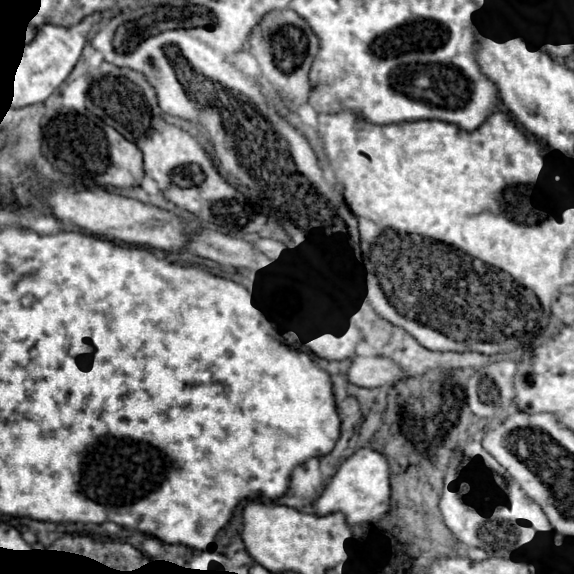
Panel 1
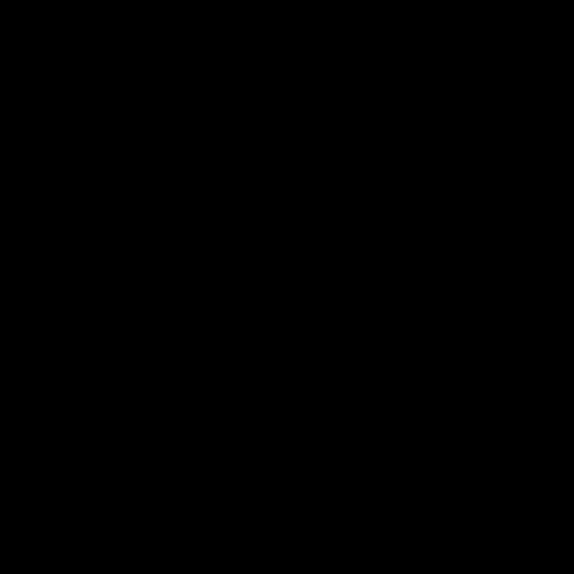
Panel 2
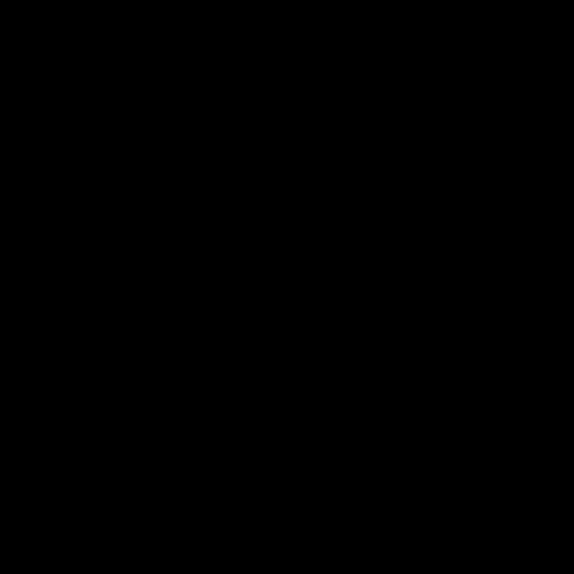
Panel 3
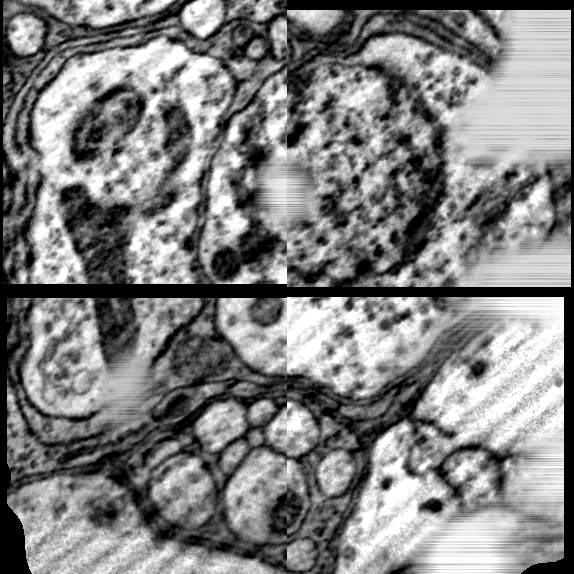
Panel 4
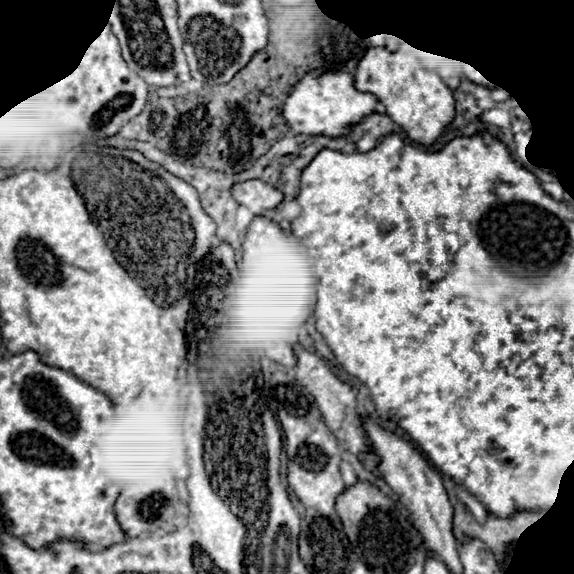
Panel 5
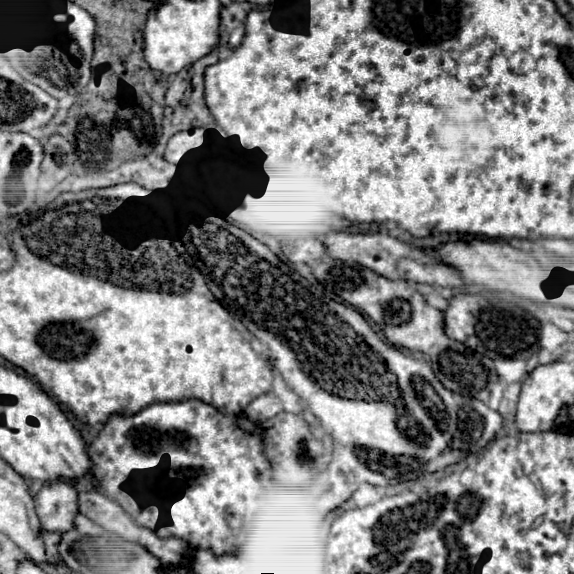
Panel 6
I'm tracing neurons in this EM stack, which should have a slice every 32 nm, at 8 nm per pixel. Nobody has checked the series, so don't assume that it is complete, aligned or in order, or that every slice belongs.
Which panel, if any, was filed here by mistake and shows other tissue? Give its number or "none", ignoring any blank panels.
4

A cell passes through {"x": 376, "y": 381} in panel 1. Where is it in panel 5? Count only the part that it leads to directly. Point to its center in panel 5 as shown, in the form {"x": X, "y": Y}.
{"x": 257, "y": 196}

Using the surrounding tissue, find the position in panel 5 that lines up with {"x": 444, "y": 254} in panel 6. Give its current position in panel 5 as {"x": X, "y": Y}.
{"x": 387, "y": 447}

